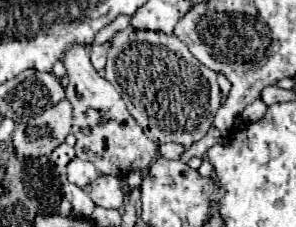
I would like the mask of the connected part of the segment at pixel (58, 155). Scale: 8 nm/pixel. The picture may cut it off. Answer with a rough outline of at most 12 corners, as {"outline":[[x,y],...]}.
{"outline":[[62,143],[52,151],[50,161],[66,167],[76,155],[74,147]]}

